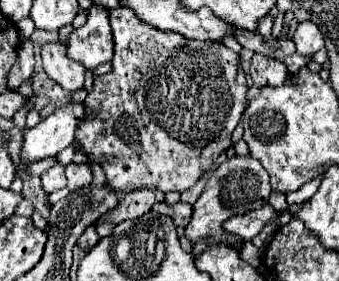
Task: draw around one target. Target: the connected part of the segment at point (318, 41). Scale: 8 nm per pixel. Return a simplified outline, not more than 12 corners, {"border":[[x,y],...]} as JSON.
{"border":[[301,22],[293,42],[301,56],[323,48],[323,34],[313,22]]}

